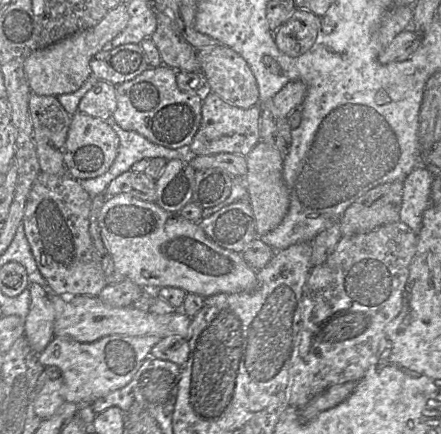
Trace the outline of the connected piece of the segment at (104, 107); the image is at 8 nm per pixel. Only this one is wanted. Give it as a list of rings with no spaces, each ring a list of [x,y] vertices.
[[[98,80],[80,100],[78,111],[105,121],[112,118],[116,107],[116,86]]]

